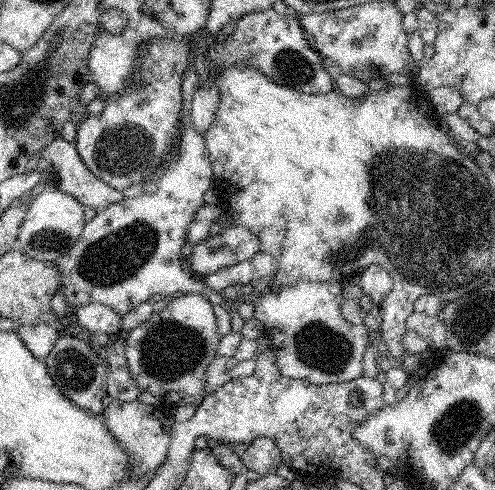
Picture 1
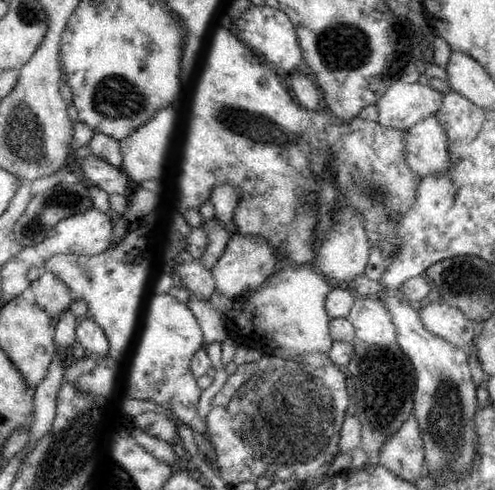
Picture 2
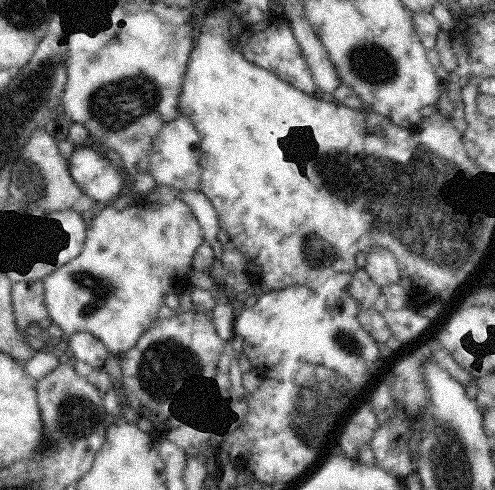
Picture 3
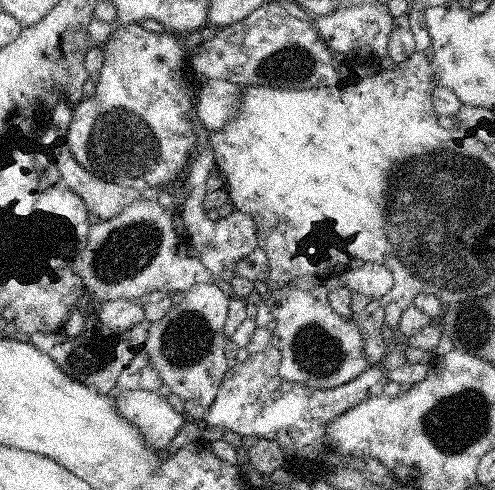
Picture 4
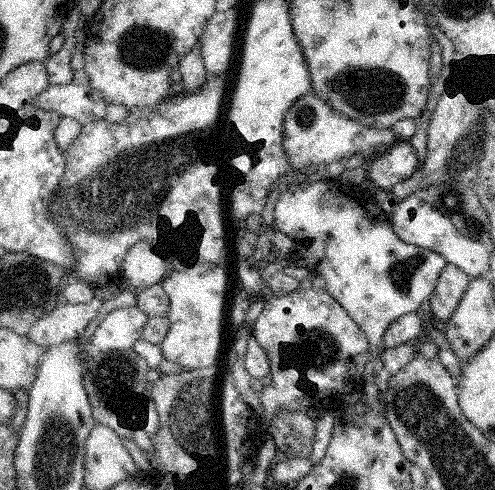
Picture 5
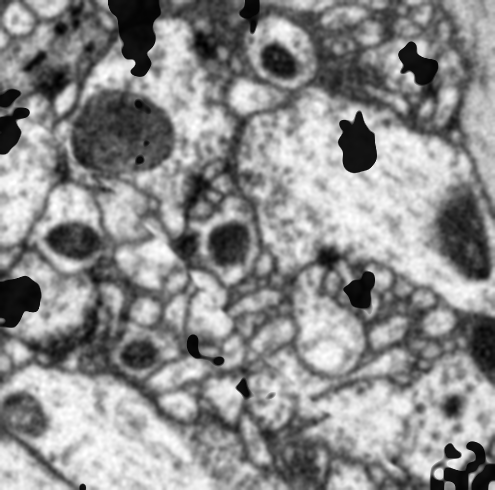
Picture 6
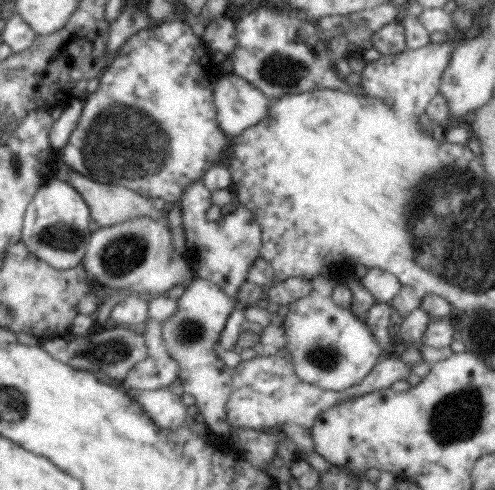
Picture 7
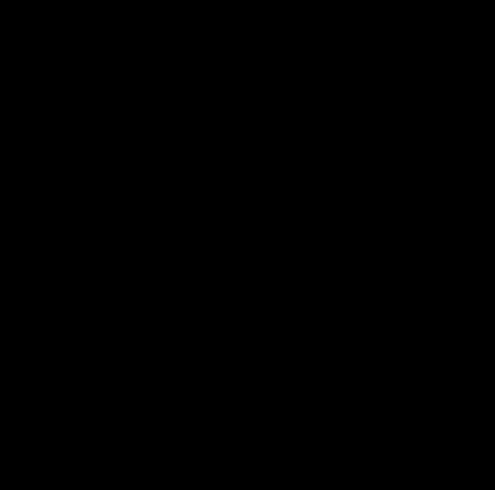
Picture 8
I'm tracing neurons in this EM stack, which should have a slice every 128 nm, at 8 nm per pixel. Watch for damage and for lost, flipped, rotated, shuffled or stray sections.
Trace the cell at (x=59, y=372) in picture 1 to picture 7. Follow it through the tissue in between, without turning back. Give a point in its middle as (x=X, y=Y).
(x=114, y=352)

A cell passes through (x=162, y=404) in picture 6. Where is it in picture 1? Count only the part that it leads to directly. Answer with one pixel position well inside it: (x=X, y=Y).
(x=144, y=432)

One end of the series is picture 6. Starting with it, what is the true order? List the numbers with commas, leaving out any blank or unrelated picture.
6, 7, 4, 1, 3, 5, 2

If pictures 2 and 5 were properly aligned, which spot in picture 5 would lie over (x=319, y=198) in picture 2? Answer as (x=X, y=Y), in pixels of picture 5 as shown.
(x=182, y=201)

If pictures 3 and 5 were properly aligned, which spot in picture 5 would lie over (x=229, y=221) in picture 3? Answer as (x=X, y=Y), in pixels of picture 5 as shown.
(x=247, y=202)

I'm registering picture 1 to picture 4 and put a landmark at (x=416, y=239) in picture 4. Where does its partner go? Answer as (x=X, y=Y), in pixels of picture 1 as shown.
(x=413, y=243)

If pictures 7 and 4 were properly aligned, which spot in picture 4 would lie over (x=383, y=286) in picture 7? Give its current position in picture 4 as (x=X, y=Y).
(x=381, y=283)

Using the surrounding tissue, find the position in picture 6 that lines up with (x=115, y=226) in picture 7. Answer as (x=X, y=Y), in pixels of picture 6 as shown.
(x=123, y=233)

